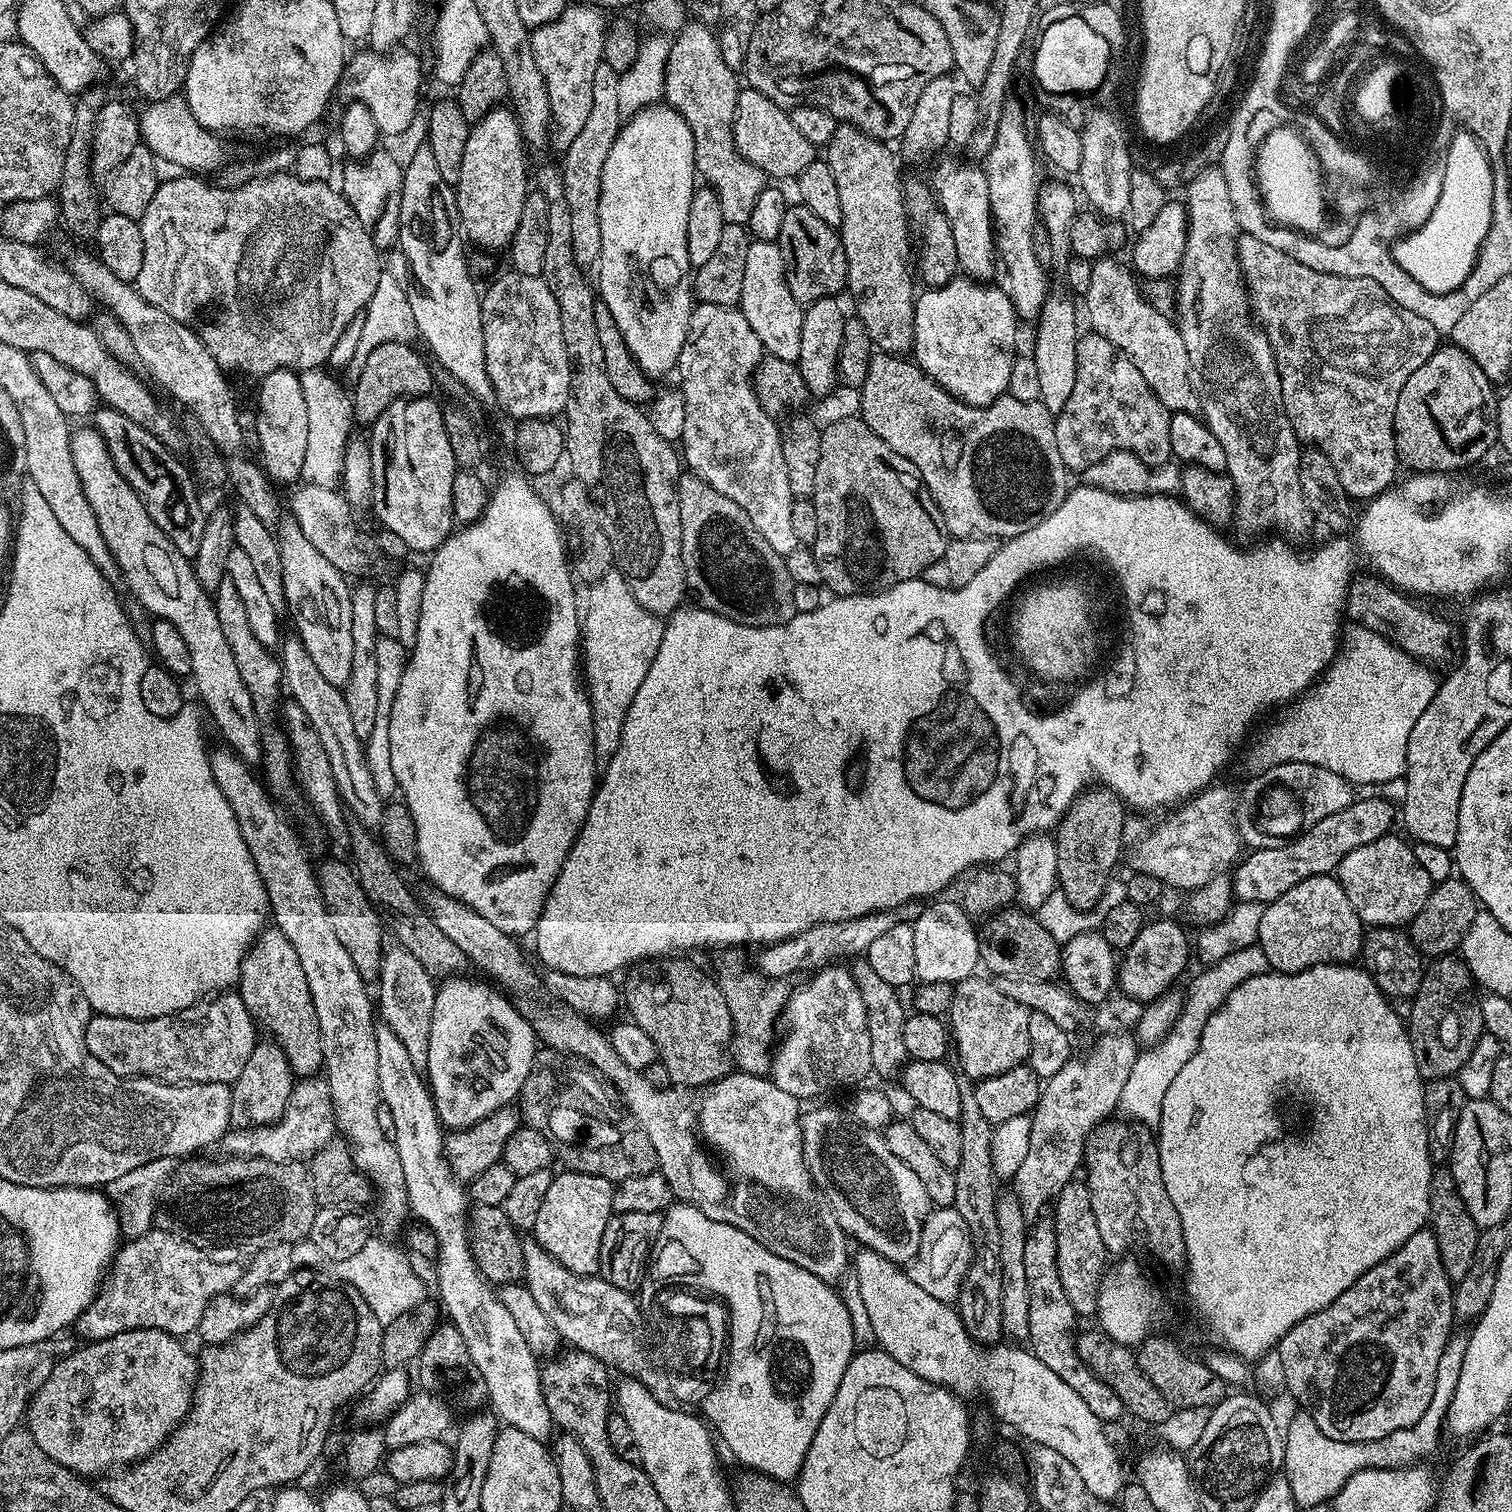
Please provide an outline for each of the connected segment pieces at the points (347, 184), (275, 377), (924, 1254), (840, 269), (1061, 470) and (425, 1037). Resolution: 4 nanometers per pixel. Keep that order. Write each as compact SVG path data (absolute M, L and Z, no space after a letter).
M377 150L369 156L363 157L344 172L344 181L338 184L339 191L348 199L348 205L356 211L356 219L370 223L372 240L376 247L387 250L400 239L400 207L402 206L402 182L404 168L388 152Z
M279 368L270 374L259 377L260 393L256 396L255 414L258 426L258 442L260 447L259 463L270 481L280 484L295 485L302 477L302 462L306 462L306 398L302 398L302 382L293 369Z
M933 1207L922 1224L923 1240L920 1254L907 1265L908 1277L926 1294L945 1302L955 1301L960 1288L964 1285L964 1275L972 1265L972 1238L968 1235L968 1228L960 1220L958 1210L951 1208Z
M789 206L786 218L782 218L782 230L776 243L782 250L784 277L790 286L790 294L802 306L827 296L835 297L846 288L846 254L837 229L832 228L818 214L803 206Z
M894 354L873 355L871 362L868 363L866 378L858 389L858 395L860 395L860 412L858 411L858 416L874 435L882 438L882 442L886 442L886 446L890 446L890 450L894 450L898 454L902 454L902 458L914 462L916 472L920 475L920 483L926 489L930 500L930 495L932 495L933 501L931 500L931 503L934 508L934 503L936 503L937 509L935 508L935 511L938 513L939 519L942 521L942 527L949 537L961 540L962 538L982 538L983 536L997 538L1017 536L1034 526L1038 526L1038 522L1042 522L1047 516L1054 514L1054 510L1058 510L1058 506L1062 506L1062 502L1070 491L1070 483L1068 484L1070 473L1064 467L1062 454L1058 454L1058 438L1054 438L1054 430L1056 429L1054 414L1050 410L1046 410L1044 404L1040 403L1039 400L1018 402L1018 398L1007 394L997 396L994 402L983 406L963 404L956 397L950 395L947 388L938 387L930 377L925 376L919 364L911 359L908 359L909 361L904 359L908 358L899 358Z
M388 946L385 947L384 957L380 959L379 984L379 1019L388 1024L390 1030L394 1030L394 1034L398 1034L402 1046L406 1046L406 1051L410 1053L410 1062L418 1066L427 1065L437 981L426 970L422 970L422 962L418 962L418 958L410 954L410 950L399 946Z

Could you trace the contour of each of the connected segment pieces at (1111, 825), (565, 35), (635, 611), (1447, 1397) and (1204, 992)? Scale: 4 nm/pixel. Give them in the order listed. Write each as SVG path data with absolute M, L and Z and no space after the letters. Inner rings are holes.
M1092 786L1072 801L1055 829L1058 888L1079 912L1095 909L1108 881L1113 879L1112 871L1124 844L1124 812L1126 806L1115 792L1104 786Z
M572 2L557 20L532 32L534 62L538 70L542 70L542 78L546 78L546 94L552 107L554 131L550 140L553 145L557 144L557 149L568 148L570 142L582 134L586 114L590 114L594 70L598 70L604 58L604 16L605 13L591 3Z
M613 570L606 573L587 591L588 609L585 607L582 612L582 672L586 677L588 701L592 704L596 759L607 762L611 760L620 745L626 710L630 710L630 702L634 702L634 694L638 694L638 686L642 686L642 681L646 678L646 670L650 670L650 664L654 662L654 656L658 654L664 624L661 617L655 616L636 601L621 572Z
M1453 1335L1449 1339L1446 1350L1442 1350L1442 1359L1438 1362L1438 1378L1436 1379L1436 1393L1430 1398L1430 1406L1414 1426L1394 1430L1394 1434L1386 1434L1386 1438L1378 1438L1370 1442L1338 1442L1334 1438L1326 1438L1322 1430L1310 1418L1310 1414L1303 1410L1288 1420L1288 1428L1283 1429L1284 1462L1282 1475L1290 1482L1290 1491L1294 1494L1297 1509L1310 1510L1314 1506L1324 1504L1338 1490L1346 1486L1354 1474L1367 1468L1407 1468L1419 1465L1436 1448L1440 1440L1440 1428L1445 1427L1448 1419L1448 1407L1456 1393L1458 1374L1462 1370L1462 1358L1466 1354L1467 1339L1463 1335Z
M1258 946L1238 950L1230 954L1230 958L1222 958L1222 962L1209 964L1192 980L1192 985L1183 993L1184 1008L1171 1030L1156 1044L1141 1051L1134 1062L1130 1078L1122 1087L1119 1111L1125 1112L1129 1121L1140 1126L1156 1126L1160 1123L1160 1113L1166 1098L1166 1089L1174 1082L1178 1070L1196 1053L1204 1024L1220 1008L1226 998L1238 985L1252 976L1265 975L1269 971L1266 954ZM1152 1124L1152 1125L1148 1125Z

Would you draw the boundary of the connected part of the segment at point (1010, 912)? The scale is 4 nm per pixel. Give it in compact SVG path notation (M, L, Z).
M1009 906L995 912L993 916L983 921L984 929L979 929L980 957L979 963L993 972L993 977L1011 976L1022 980L1049 980L1059 977L1062 972L1062 944L1061 941L1050 938L1046 926L1042 926L1035 915L1021 910L1016 906Z

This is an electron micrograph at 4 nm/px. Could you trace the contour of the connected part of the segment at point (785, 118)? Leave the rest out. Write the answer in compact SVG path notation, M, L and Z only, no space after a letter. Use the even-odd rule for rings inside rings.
M743 87L736 103L733 120L733 140L736 151L750 163L758 166L767 177L793 179L813 163L816 146L795 129L791 115L780 105L766 98L760 91Z

